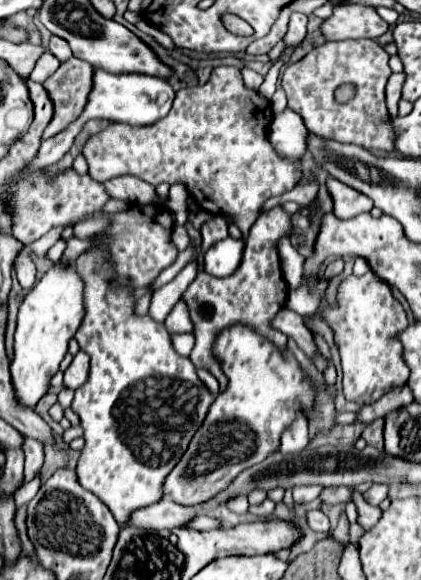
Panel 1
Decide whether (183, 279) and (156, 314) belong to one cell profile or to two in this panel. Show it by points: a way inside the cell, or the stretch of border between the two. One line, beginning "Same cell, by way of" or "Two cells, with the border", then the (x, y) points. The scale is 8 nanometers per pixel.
Same cell, by way of (164, 296)

